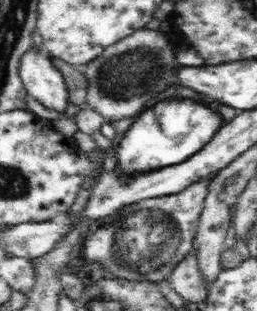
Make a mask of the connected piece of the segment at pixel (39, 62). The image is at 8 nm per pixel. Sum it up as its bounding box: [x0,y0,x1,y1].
[19,51,69,112]

